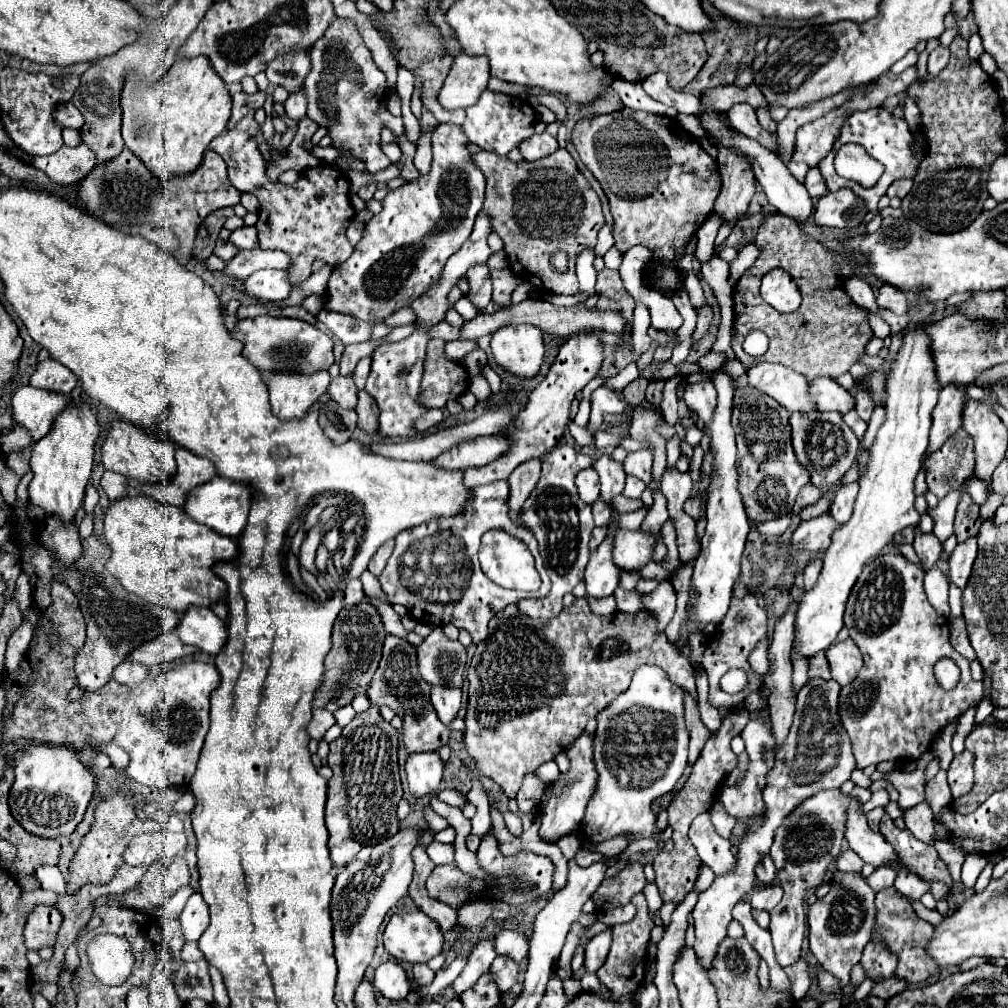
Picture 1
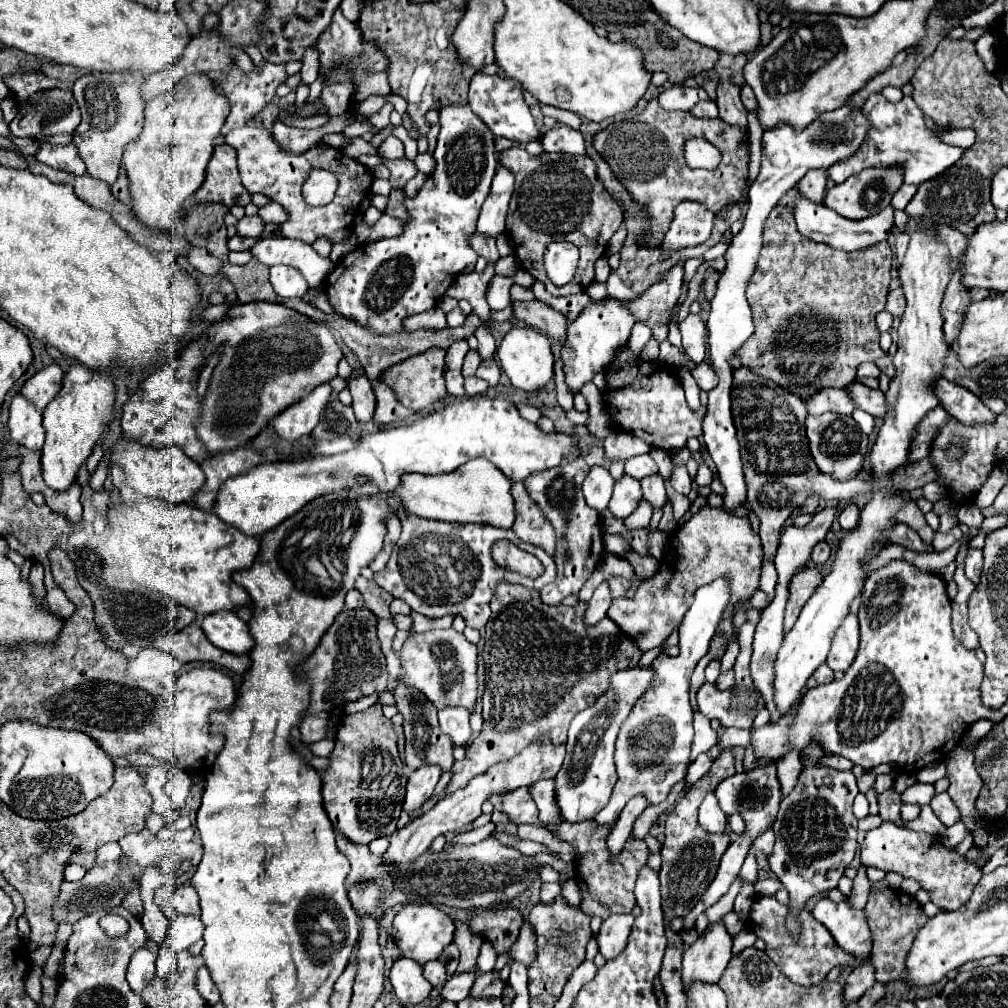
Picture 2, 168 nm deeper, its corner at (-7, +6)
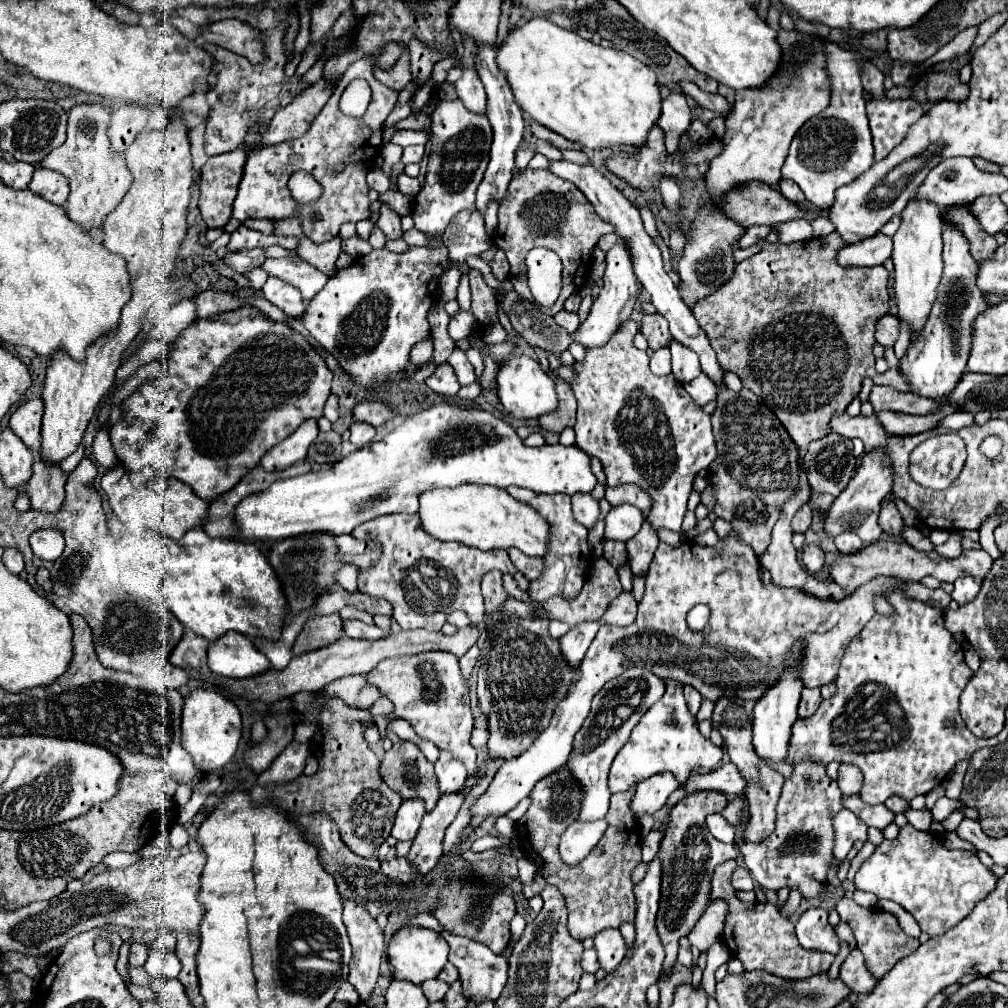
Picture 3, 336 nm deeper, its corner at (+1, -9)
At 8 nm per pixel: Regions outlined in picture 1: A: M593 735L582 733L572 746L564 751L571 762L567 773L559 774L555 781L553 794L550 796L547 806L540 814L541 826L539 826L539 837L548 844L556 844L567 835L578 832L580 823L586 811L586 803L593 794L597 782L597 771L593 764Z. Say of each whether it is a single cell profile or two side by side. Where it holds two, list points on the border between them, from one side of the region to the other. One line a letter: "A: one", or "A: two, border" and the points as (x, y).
A: one

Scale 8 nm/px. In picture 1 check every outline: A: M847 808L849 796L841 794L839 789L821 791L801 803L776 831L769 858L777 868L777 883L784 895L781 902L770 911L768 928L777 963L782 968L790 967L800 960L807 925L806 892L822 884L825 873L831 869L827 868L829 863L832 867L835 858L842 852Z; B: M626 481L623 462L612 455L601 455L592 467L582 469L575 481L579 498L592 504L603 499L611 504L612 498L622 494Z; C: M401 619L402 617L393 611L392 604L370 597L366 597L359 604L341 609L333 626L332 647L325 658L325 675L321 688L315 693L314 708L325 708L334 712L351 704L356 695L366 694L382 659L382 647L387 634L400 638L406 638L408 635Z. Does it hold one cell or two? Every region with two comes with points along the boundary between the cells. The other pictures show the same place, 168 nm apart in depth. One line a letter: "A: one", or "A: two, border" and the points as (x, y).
A: one
B: two, border (592, 465), (599, 478), (600, 498)
C: two, border (365, 600), (377, 608), (387, 633)

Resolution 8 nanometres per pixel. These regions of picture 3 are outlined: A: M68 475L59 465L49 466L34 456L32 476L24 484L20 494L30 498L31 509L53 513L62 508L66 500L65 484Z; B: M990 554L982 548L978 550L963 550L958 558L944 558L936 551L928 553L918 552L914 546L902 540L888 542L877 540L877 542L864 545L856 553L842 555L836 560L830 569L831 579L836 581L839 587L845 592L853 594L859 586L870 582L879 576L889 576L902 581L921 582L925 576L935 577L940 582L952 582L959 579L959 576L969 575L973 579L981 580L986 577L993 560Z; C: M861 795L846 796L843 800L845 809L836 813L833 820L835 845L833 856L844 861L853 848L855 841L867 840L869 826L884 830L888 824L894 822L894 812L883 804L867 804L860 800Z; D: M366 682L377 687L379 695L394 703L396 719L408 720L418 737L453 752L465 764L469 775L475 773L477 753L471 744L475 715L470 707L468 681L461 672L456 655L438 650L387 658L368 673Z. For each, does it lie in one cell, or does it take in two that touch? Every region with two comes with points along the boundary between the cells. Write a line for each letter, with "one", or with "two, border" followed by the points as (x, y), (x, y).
A: one
B: one
C: two, border (845, 809), (853, 811), (868, 827)
D: one

